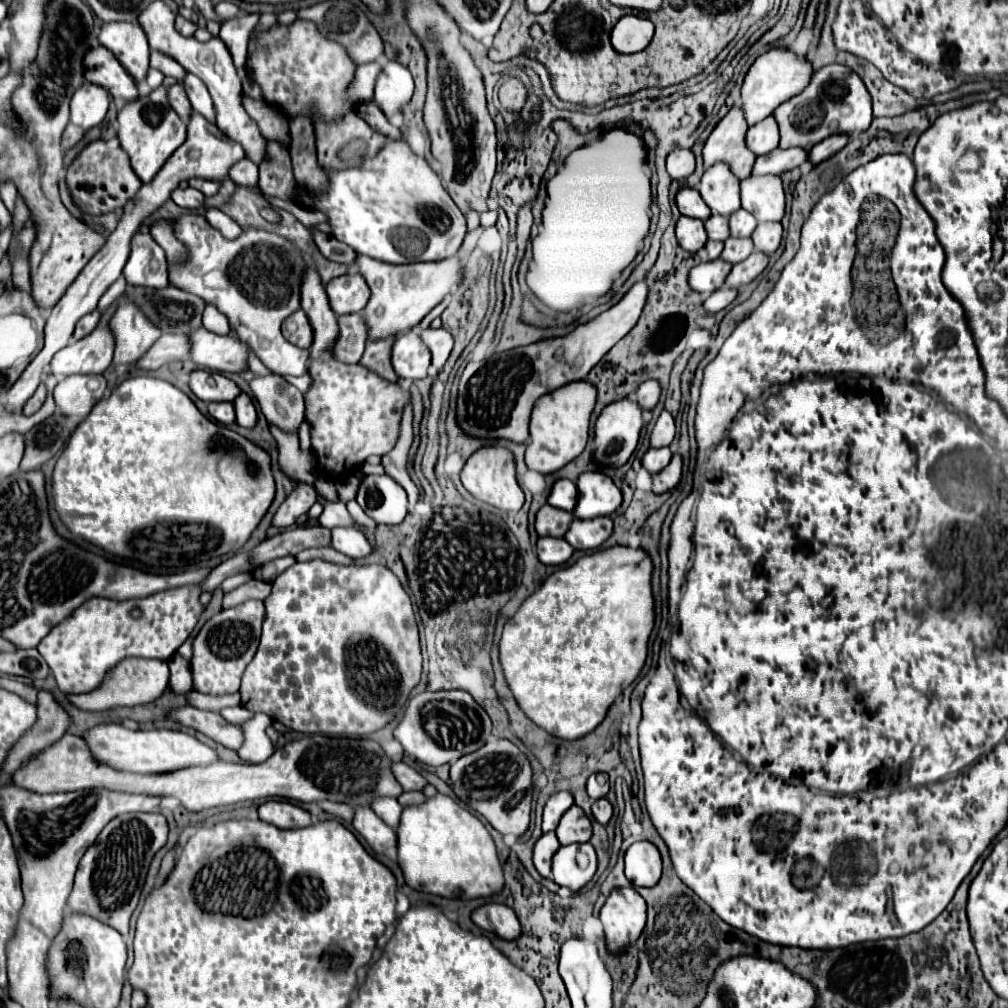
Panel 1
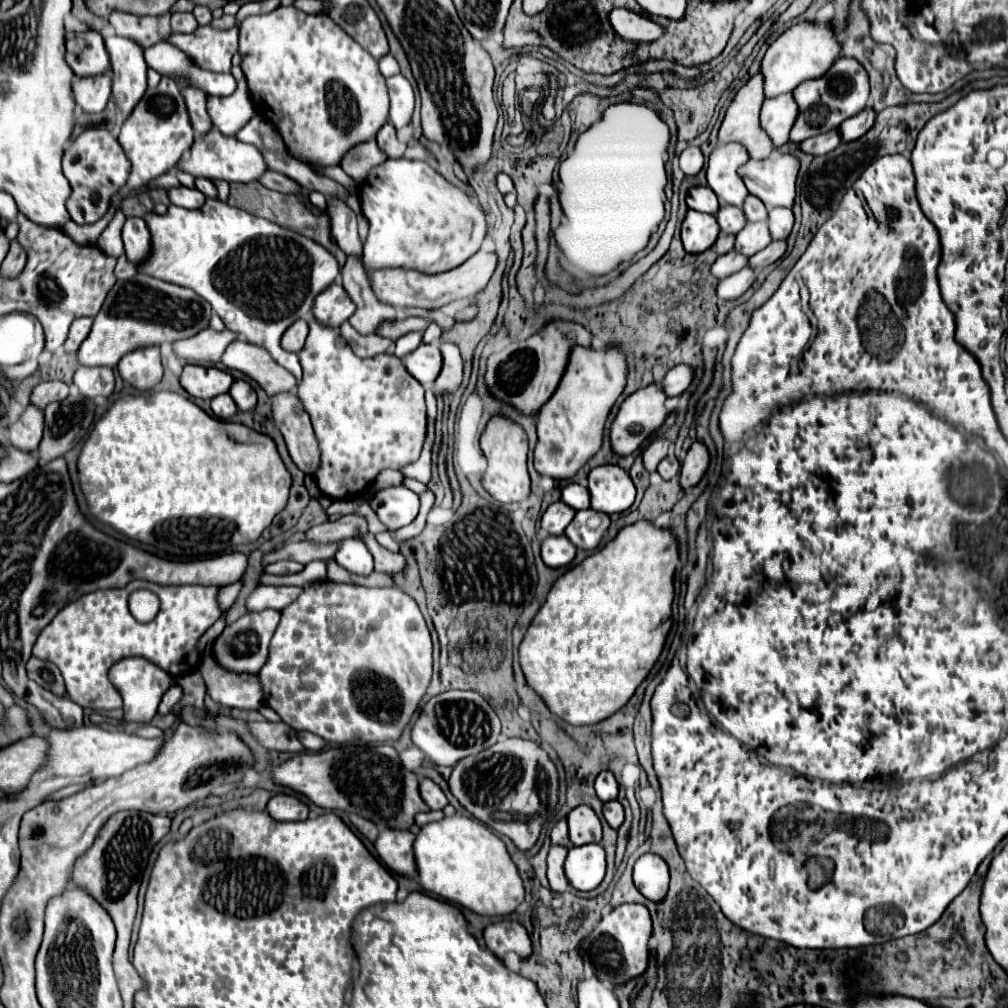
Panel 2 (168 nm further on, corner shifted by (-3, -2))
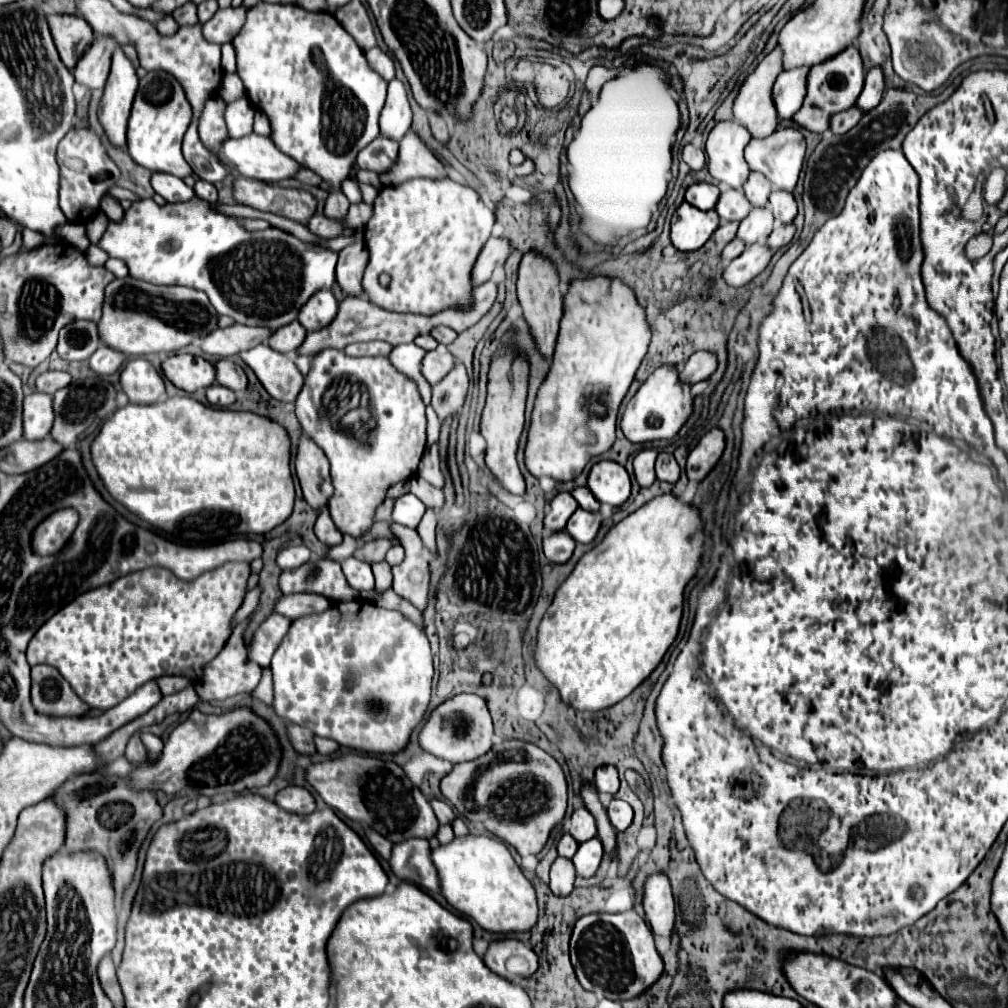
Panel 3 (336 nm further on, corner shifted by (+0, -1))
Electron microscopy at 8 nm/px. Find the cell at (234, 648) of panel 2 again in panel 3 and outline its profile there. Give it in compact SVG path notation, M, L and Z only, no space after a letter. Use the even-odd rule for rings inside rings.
M278 613L270 615L254 635L254 641L252 641L252 647L248 653L250 659L256 661L260 667L268 667L274 651L278 649L278 645L282 643L284 635L290 629L290 623L292 621L286 619L284 615L278 615Z

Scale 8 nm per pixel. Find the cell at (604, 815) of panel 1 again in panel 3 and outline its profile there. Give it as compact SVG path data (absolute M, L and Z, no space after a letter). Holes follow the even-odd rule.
M612 799L608 805L608 815L610 815L610 823L614 825L616 831L626 831L634 819L634 811L626 801L620 799Z

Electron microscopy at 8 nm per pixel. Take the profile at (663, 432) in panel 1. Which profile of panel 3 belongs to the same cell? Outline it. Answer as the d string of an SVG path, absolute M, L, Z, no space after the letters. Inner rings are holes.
M644 449L634 457L634 477L640 487L650 487L650 483L656 481L654 473L654 461L656 461L656 451Z

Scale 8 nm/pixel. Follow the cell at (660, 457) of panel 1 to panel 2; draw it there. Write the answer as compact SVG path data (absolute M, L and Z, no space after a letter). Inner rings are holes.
M673 450L659 462L657 472L661 474L663 480L671 480L673 476L677 476L677 472L679 472L679 462L677 462L677 456L673 454Z

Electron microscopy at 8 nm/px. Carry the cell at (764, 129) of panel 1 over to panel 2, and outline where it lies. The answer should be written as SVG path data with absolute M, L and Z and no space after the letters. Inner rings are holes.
M791 94L765 100L761 108L761 128L771 138L773 148L781 148L789 140L789 130L797 118L797 104Z

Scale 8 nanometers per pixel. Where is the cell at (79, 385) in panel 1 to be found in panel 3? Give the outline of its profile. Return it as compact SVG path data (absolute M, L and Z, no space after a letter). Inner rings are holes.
M100 345L98 351L90 357L90 369L98 375L112 375L120 369L120 365L126 361L126 355L120 351L114 351L108 345Z

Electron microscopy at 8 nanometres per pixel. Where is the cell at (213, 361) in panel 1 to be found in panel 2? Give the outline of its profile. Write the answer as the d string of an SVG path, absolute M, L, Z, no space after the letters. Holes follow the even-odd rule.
M233 340L223 352L221 364L253 378L269 396L273 396L273 392L295 390L297 386L293 374L279 364L273 364L273 358L263 348L257 348L245 340Z

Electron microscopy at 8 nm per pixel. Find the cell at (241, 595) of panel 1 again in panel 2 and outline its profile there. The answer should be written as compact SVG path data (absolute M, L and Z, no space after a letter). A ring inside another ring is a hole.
M257 586L249 596L247 596L247 610L281 610L285 604L291 604L297 598L299 588L295 586Z

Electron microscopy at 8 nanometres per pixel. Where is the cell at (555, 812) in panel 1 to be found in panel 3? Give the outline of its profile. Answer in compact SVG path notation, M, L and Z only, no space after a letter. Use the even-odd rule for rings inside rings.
M564 833L562 839L558 841L558 855L566 857L566 859L572 859L576 851L578 851L578 843L572 839L572 835Z

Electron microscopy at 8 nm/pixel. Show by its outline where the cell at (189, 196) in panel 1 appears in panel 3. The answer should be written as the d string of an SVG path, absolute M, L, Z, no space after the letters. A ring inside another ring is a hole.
M152 173L150 183L152 183L152 189L158 195L162 195L168 203L190 201L194 197L194 189L170 173Z

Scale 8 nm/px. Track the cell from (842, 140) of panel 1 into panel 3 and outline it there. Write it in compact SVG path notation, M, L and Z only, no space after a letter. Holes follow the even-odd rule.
M872 67L866 75L866 83L864 89L858 97L858 107L862 107L862 111L870 111L878 105L878 101L882 99L884 93L884 75L882 75L882 67Z

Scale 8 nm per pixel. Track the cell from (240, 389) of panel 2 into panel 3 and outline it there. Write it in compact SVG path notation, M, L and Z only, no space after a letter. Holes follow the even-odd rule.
M220 359L214 367L216 367L216 383L220 383L236 393L246 389L248 379L246 379L246 373L240 365L232 363L230 359Z

